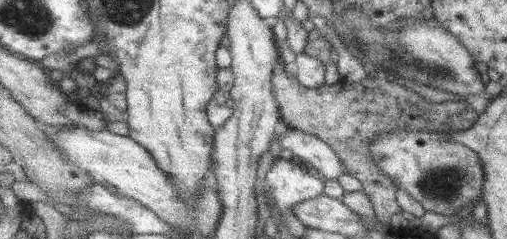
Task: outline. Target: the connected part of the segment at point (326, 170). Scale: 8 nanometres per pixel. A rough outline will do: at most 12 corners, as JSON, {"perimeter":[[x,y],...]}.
{"perimeter":[[288,128],[278,137],[325,180],[346,172],[315,134]]}

